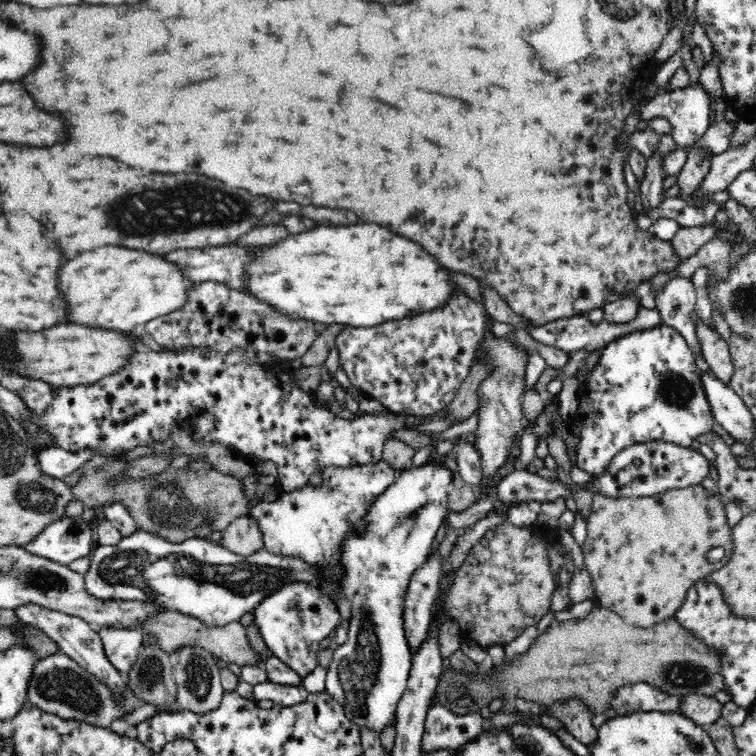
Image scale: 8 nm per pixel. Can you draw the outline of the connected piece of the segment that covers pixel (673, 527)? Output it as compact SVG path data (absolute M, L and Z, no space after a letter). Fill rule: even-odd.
M692 484L678 490L660 492L646 498L606 498L594 496L592 512L588 518L588 538L582 544L584 564L594 580L596 604L606 606L608 610L622 616L632 626L648 628L662 620L672 620L676 610L682 606L686 592L702 578L712 576L714 570L726 566L734 554L734 538L726 518L724 498L712 496L702 484ZM722 546L726 550L724 558L712 562L706 554L712 548Z

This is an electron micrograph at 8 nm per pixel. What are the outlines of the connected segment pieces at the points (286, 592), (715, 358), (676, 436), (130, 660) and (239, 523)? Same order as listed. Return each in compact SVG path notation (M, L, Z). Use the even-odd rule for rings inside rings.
M290 584L276 590L272 596L260 602L254 610L254 622L260 630L264 642L272 648L274 658L292 668L300 678L306 678L318 666L318 646L328 634L338 626L340 612L336 602L326 594L324 588L314 588L308 584Z
M696 316L696 340L700 344L700 354L710 364L714 376L720 378L726 386L730 386L734 370L726 340L714 328L708 328L698 316Z
M668 324L640 328L610 342L602 350L600 364L584 380L576 420L572 420L572 426L576 426L576 430L580 432L576 468L582 468L592 476L602 474L610 460L616 458L618 452L630 448L632 444L668 442L680 448L690 448L692 442L700 436L712 434L714 424L716 420L708 404L708 396L702 388L702 374L694 362L694 350L688 346L686 338Z
M98 628L98 632L102 636L110 664L128 676L144 652L146 634L140 628Z
M250 516L236 518L228 528L224 528L222 540L218 544L234 554L240 554L240 556L248 556L248 554L256 552L258 548L266 548L262 542L258 524Z

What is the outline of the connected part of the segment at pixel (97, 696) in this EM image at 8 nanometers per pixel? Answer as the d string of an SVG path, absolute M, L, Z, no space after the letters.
M62 652L48 656L36 664L34 676L30 678L30 686L28 686L28 702L64 720L78 720L106 730L110 730L110 724L114 720L122 720L128 714L132 714L136 708L146 704L130 688L130 684L124 684L124 690L120 692L112 692L106 682L102 682L96 674L88 672L86 668L82 668Z

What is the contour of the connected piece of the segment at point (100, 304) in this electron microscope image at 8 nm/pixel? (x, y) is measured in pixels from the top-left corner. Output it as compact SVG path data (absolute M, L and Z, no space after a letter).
M104 246L78 254L58 274L60 294L68 302L68 322L120 334L138 332L146 322L180 308L190 286L194 284L180 274L178 266L172 266L162 256L120 246Z

